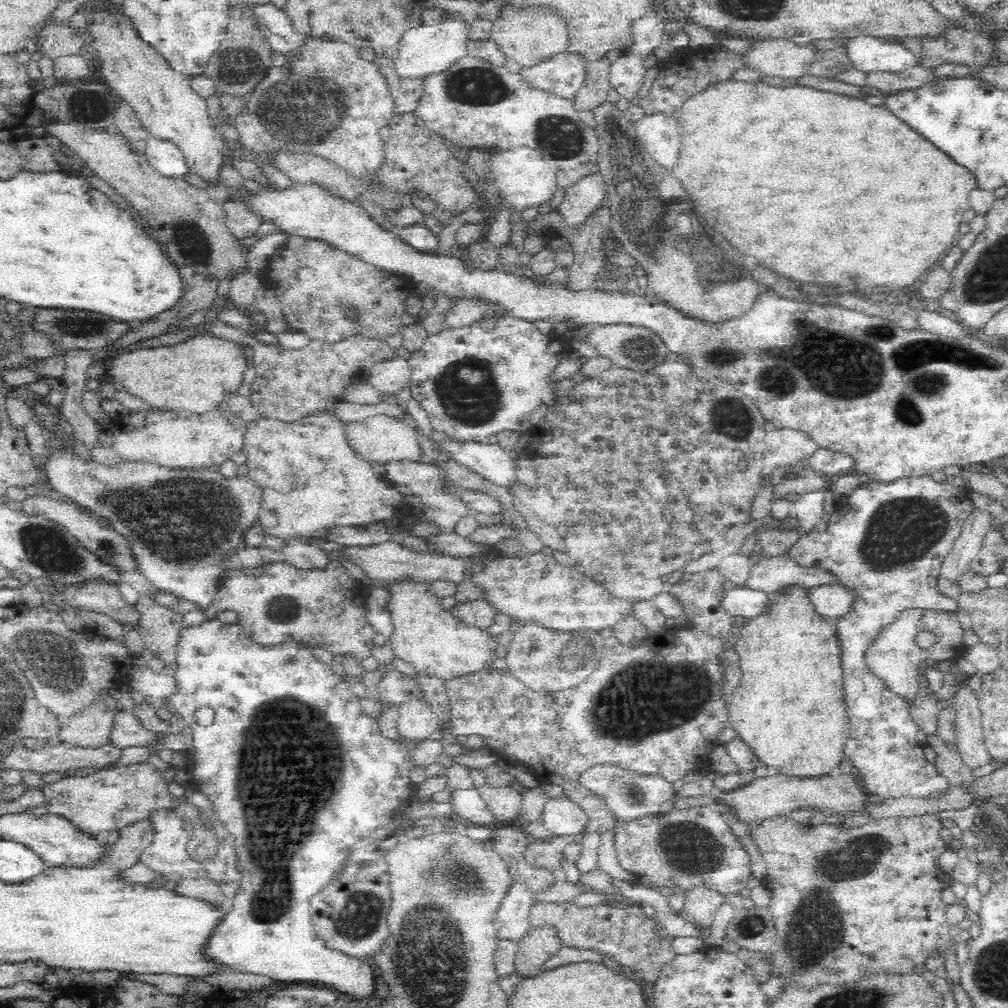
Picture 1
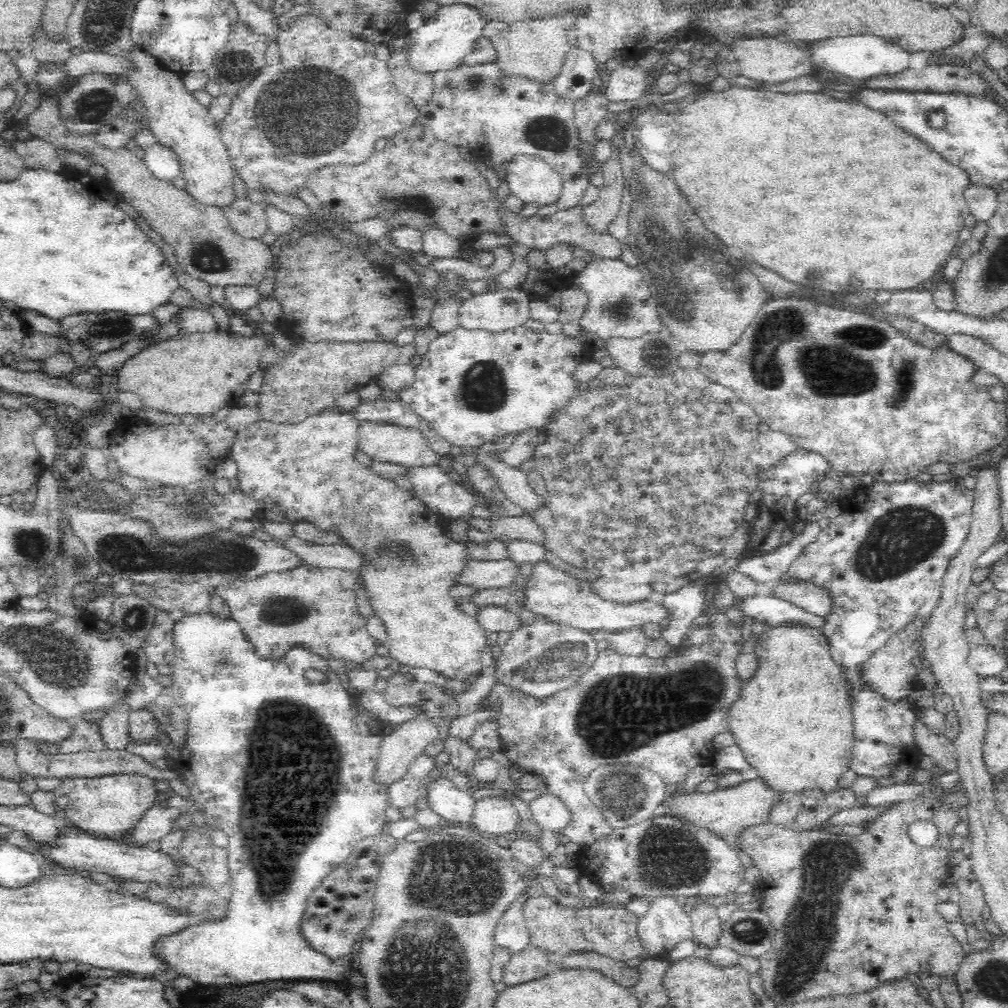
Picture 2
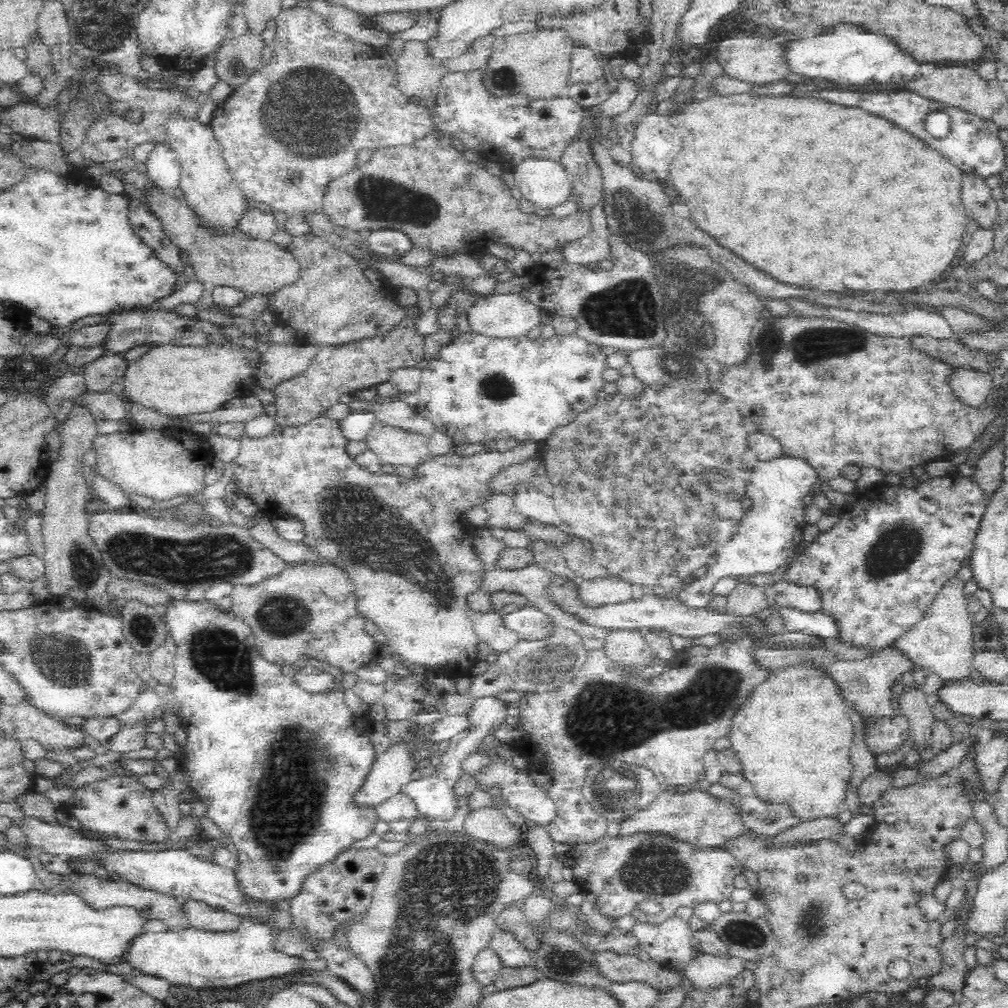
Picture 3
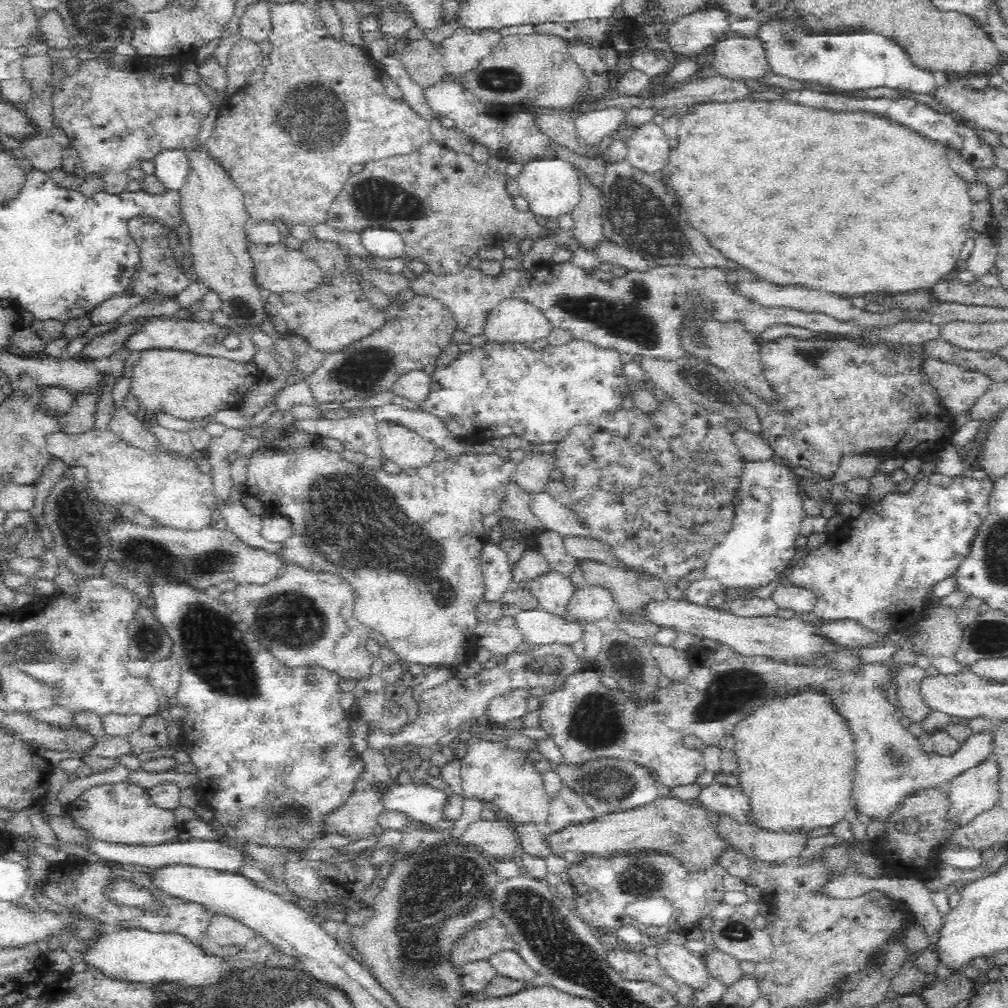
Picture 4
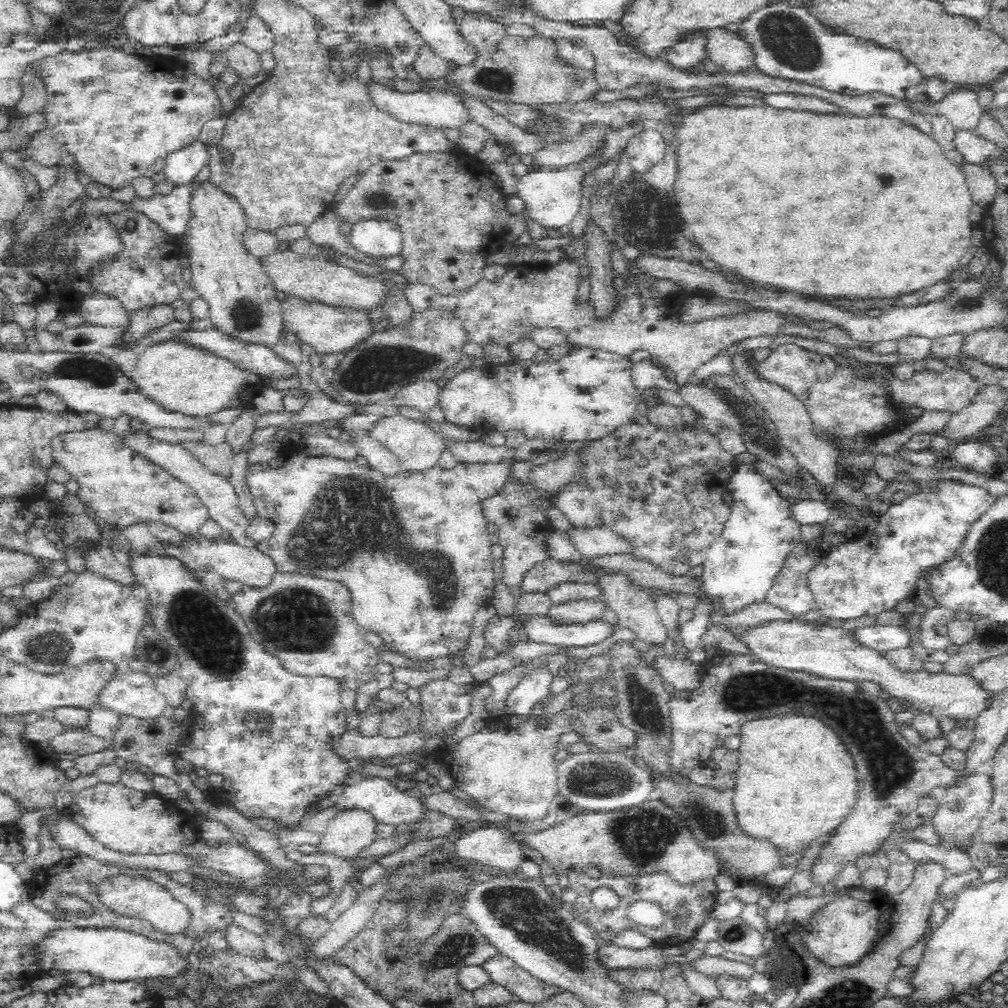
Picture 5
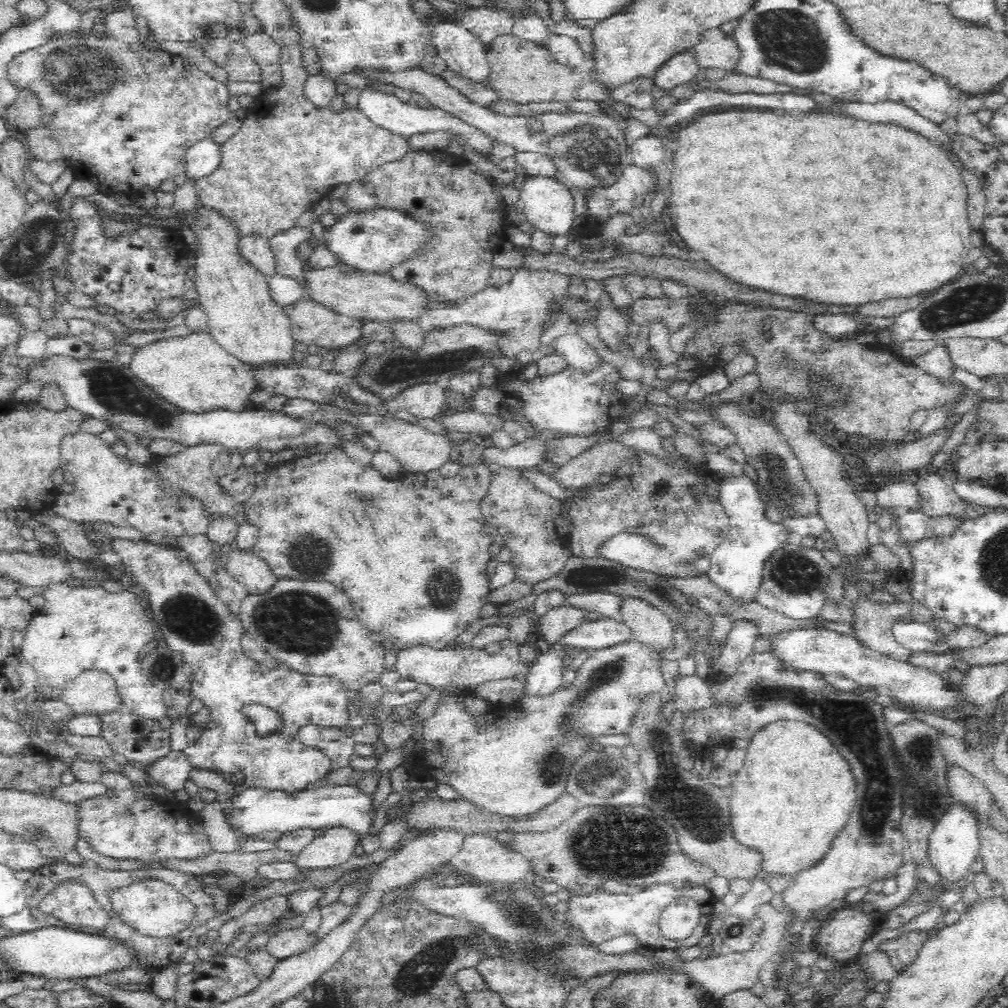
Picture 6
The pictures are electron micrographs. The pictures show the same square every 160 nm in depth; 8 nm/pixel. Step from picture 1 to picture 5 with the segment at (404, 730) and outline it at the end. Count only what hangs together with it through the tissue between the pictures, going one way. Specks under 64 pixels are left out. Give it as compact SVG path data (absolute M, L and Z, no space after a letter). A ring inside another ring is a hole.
M360 807L342 809L328 821L318 853L352 858L376 840L376 817Z

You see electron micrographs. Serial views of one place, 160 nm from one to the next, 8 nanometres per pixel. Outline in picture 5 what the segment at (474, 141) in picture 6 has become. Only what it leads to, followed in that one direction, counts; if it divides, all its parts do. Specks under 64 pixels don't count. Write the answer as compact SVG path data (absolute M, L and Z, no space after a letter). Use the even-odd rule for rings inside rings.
M374 82L369 83L369 87L374 103L378 104L378 107L382 107L392 113L392 115L398 117L400 120L451 129L460 129L460 127L470 121L470 112L466 108L464 100L458 94L442 90L426 91L426 89L406 93L392 92Z

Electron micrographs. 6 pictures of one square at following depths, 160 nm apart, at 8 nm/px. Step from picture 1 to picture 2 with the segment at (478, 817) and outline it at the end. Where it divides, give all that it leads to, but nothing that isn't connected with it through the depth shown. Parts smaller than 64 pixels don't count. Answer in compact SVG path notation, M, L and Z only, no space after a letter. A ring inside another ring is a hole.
M444 775L438 780L428 780L425 784L428 804L440 815L443 823L469 826L476 800L470 798L468 792L458 790Z

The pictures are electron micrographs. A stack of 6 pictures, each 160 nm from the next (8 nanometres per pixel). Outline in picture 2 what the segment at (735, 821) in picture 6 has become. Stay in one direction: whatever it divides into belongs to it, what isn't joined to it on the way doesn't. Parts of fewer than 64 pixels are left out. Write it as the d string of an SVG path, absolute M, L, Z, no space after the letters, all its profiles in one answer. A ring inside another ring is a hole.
M798 623L766 627L757 635L751 652L757 660L757 669L743 682L738 700L731 705L727 718L728 731L750 766L771 788L784 794L806 789L832 792L837 789L841 776L850 770L854 726L847 686L828 637L820 627Z

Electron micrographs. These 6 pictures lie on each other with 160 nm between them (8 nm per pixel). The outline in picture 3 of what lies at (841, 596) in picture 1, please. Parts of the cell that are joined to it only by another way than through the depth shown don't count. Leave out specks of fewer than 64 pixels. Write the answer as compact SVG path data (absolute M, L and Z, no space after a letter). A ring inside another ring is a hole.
M785 578L762 589L771 605L794 607L807 613L822 611L822 597L814 587L797 585Z

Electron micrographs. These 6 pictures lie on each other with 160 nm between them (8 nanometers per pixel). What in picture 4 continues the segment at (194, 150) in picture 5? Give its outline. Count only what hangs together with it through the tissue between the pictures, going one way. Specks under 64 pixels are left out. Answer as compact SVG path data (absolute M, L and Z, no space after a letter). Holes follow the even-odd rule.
M182 149L160 151L153 159L155 175L167 190L179 191L188 170L187 156Z

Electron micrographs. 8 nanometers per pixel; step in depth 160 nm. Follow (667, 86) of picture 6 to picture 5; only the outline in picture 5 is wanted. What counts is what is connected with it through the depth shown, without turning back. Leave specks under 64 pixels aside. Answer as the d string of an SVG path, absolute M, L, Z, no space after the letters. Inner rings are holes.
M707 30L686 32L666 50L668 61L679 69L690 70L706 57Z

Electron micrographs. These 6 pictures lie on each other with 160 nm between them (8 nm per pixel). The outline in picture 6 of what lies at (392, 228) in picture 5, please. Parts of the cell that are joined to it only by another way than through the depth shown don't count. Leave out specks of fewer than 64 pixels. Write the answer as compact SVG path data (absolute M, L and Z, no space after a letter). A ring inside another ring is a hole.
M378 208L368 212L347 213L337 220L337 224L329 230L326 237L325 246L337 257L338 263L344 263L351 268L351 271L358 269L365 273L385 273L390 272L396 264L408 260L412 252L416 252L418 247L428 240L428 233L421 223L411 219L404 212L398 210L388 210Z

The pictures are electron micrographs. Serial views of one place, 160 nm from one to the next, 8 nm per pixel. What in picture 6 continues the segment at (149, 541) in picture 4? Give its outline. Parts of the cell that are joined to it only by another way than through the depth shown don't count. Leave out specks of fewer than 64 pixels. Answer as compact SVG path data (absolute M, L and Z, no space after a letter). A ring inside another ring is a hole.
M232 545L227 556L228 574L246 587L250 594L265 593L279 579L270 565L262 557L254 555L251 549L242 550Z

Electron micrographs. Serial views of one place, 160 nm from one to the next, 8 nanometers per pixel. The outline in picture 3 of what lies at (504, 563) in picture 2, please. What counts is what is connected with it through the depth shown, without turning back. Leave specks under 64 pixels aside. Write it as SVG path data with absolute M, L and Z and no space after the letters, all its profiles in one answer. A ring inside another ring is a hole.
M535 562L519 569L483 569L478 590L488 594L496 591L518 593L526 598L529 606L538 606L540 612L548 615L554 625L576 630L580 636L592 636L594 632L580 623L573 616L567 615L556 608L543 594L544 587L552 573L540 568Z

